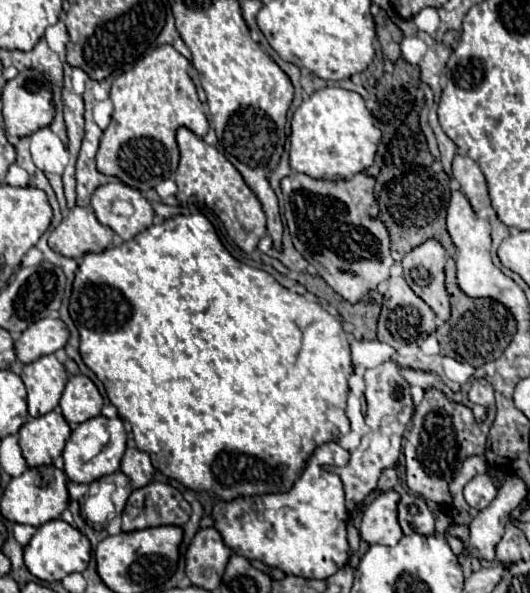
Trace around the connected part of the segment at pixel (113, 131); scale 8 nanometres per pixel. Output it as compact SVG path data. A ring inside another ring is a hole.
M163 44L155 48L133 70L121 74L111 86L111 102L115 110L113 110L109 128L101 136L101 144L97 150L97 168L101 174L115 176L121 182L125 182L127 186L137 188L141 192L155 188L161 180L167 180L175 174L177 164L179 164L179 148L175 142L177 128L185 126L191 132L199 132L203 136L209 130L209 122L203 112L203 104L189 76L189 60L183 54L179 54L171 44Z

